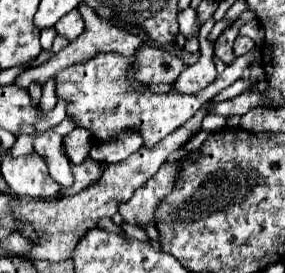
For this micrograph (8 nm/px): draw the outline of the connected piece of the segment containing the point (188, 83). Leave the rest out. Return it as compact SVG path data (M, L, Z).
M211 17L201 28L198 35L200 45L200 59L194 65L188 65L184 69L184 73L180 73L180 77L172 83L172 93L184 93L184 95L192 95L202 91L206 85L210 85L216 79L216 67L214 67L214 47L212 43L208 43L206 38L215 25L214 19Z

